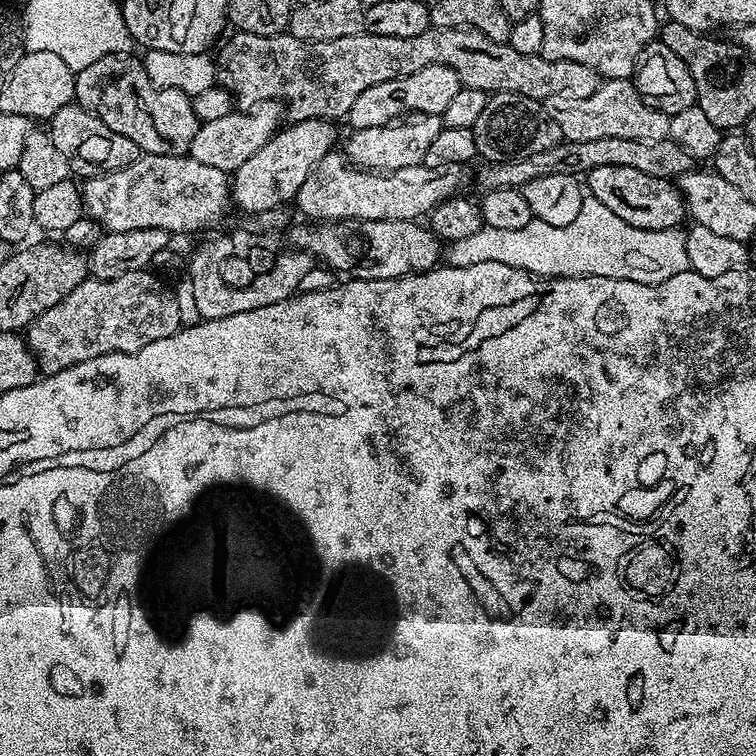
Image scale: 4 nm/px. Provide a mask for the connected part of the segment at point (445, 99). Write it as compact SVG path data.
M425 66L415 74L406 74L406 78L394 78L394 82L382 82L379 86L370 86L370 90L362 90L347 119L352 120L351 127L357 129L377 128L399 121L404 111L421 116L440 116L461 87L458 74L450 70L450 66Z

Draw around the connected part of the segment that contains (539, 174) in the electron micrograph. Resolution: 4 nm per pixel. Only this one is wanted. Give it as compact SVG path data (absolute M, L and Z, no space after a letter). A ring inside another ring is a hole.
M593 138L590 142L561 139L559 144L550 146L550 150L530 154L530 158L505 164L485 163L484 169L476 176L476 184L481 193L499 188L523 189L524 184L530 182L530 178L546 178L546 174L570 174L580 178L598 166L630 166L630 170L642 170L642 174L672 180L693 171L694 161L690 154L686 154L686 150L682 150L682 146L678 146L678 142L669 139Z

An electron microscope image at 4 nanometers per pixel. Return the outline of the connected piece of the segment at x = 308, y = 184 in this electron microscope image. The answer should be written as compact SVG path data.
M333 150L322 158L310 170L306 177L306 182L298 190L294 197L294 204L300 207L300 212L304 216L309 216L312 222L341 222L340 220L414 220L419 221L427 217L432 209L437 208L443 200L449 200L451 196L457 195L461 191L460 183L464 180L465 169L458 168L431 168L423 164L406 166L402 170L393 172L370 172L367 168L357 168L351 163L343 151Z

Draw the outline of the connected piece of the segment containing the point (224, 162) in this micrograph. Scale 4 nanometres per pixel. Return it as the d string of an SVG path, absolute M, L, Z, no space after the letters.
M264 100L261 104L251 105L247 110L233 110L222 118L214 118L201 123L198 134L194 134L194 142L190 149L192 159L205 166L214 166L214 170L234 173L246 158L250 158L278 131L282 120L282 105L279 100Z

